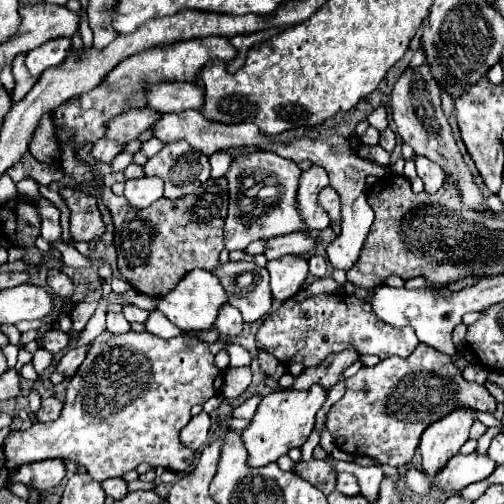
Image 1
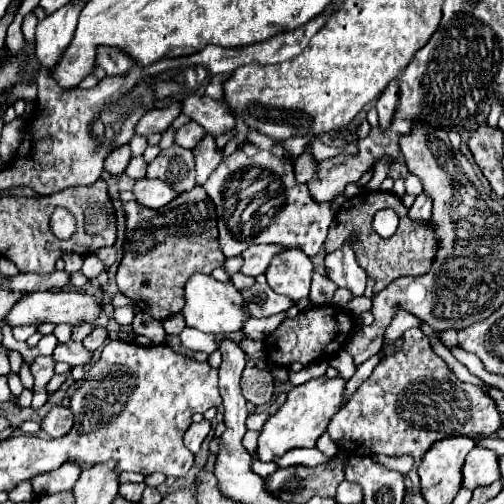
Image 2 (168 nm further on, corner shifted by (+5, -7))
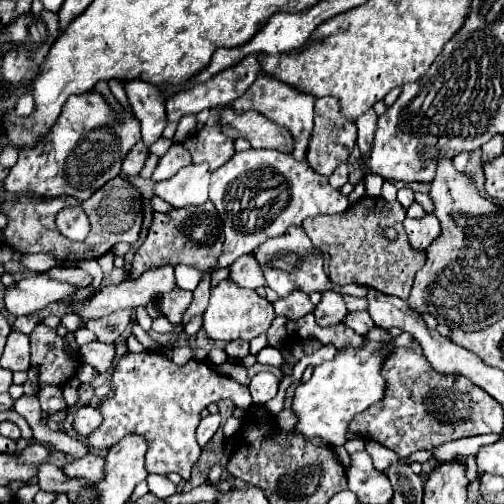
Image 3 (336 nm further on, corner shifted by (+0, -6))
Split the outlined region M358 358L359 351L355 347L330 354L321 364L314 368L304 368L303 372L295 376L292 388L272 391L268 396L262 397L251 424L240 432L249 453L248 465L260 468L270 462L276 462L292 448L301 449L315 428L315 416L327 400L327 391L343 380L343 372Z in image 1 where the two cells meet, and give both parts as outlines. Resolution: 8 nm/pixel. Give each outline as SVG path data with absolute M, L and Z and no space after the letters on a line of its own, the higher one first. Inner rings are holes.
M355 347L330 354L321 364L316 365L314 368L304 368L303 372L295 376L292 388L303 390L319 383L328 391L340 380L343 380L343 372L358 358L360 358L359 351Z
M319 383L303 390L289 388L272 391L268 396L262 397L251 424L240 432L249 453L248 465L260 468L270 462L276 462L280 456L287 455L292 448L301 449L315 428L315 416L323 408L325 400L327 389Z

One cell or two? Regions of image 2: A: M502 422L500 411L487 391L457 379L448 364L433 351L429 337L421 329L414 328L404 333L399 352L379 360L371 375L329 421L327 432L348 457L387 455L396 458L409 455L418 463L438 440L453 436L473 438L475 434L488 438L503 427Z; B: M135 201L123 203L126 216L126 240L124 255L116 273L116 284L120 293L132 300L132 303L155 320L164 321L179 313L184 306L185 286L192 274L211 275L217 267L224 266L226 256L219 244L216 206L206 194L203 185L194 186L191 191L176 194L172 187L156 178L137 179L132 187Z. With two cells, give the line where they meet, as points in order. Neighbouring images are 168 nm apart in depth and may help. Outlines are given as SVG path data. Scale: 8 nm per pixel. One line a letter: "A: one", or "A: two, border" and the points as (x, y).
A: one
B: two, border (177, 194), (164, 206), (158, 208), (149, 208), (134, 202)

